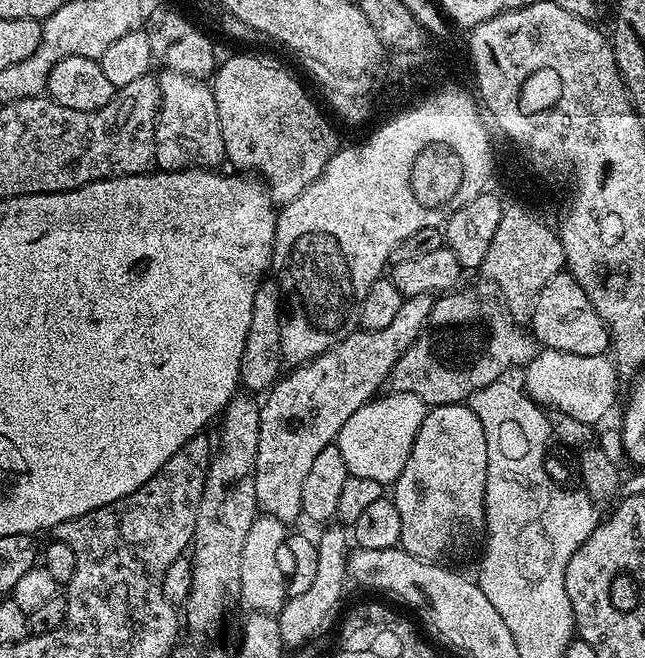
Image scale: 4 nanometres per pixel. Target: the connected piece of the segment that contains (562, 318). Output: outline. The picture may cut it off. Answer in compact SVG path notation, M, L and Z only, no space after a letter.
M562 270L554 278L550 278L543 290L540 291L540 295L535 297L534 304L536 304L536 309L532 312L530 332L545 349L554 352L582 354L583 356L603 356L609 351L608 328L594 310L590 298L584 293L582 286L574 279L571 272Z

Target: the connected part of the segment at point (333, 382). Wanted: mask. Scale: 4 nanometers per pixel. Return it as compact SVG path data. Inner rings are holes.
M418 294L417 296L409 296L402 302L402 310L398 310L398 314L394 318L394 322L390 322L390 326L384 327L383 330L374 330L373 332L365 332L357 330L344 337L342 342L338 342L330 350L326 350L322 354L318 354L318 358L314 358L310 362L293 367L288 377L277 379L272 385L268 396L262 400L260 404L260 425L258 426L258 458L256 459L256 473L254 474L254 490L256 491L256 507L263 515L278 518L286 526L292 526L292 523L302 516L302 485L306 483L306 473L310 471L310 466L314 463L314 458L318 458L318 454L328 444L333 443L338 433L342 430L342 426L346 426L346 418L350 418L350 414L354 414L354 410L358 410L368 400L373 399L381 391L380 388L389 383L394 366L398 362L398 358L402 358L402 354L406 354L406 350L410 350L410 346L420 336L421 330L424 328L425 322L430 318L430 310L432 309L433 297L429 294Z

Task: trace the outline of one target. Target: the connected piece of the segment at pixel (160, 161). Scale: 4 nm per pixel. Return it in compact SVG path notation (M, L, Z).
M167 70L161 73L158 76L160 113L156 119L155 167L162 172L180 172L184 168L219 169L226 157L222 126L218 126L218 106L211 87L204 80L186 74Z

